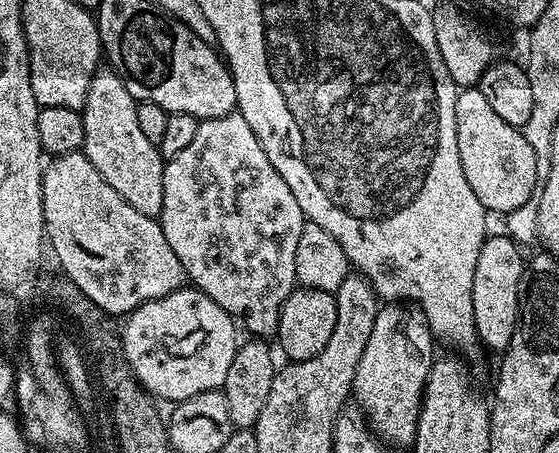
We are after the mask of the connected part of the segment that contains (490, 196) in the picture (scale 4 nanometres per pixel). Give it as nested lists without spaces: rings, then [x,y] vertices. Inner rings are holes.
[[[463,87],[456,92],[455,122],[461,171],[465,171],[465,180],[473,187],[473,195],[481,199],[484,209],[506,215],[536,196],[541,181],[541,162],[529,139],[525,139],[522,129],[505,123],[505,119],[494,113],[478,87]]]

